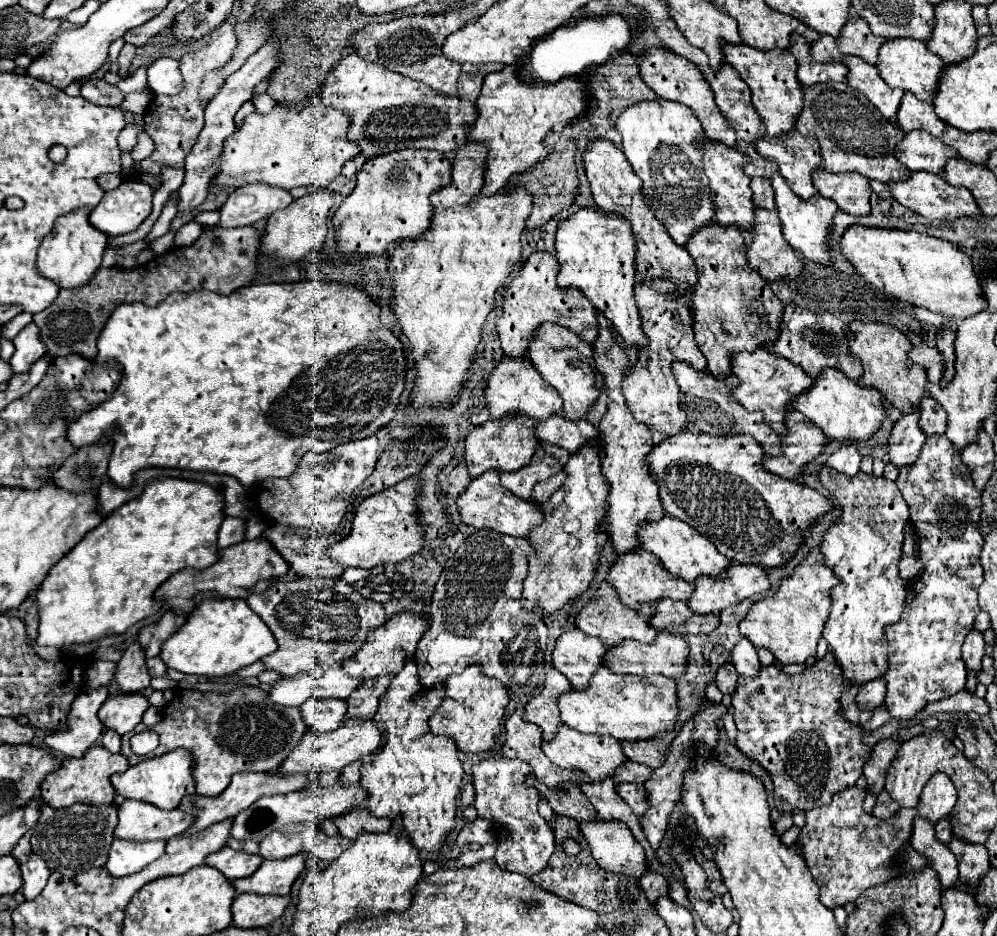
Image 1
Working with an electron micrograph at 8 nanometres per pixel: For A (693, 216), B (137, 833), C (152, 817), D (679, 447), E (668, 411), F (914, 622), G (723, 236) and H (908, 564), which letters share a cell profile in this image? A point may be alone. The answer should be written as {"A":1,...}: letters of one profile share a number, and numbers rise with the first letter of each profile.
{"A":1,"B":2,"C":2,"D":3,"E":4,"F":5,"G":6,"H":7}

